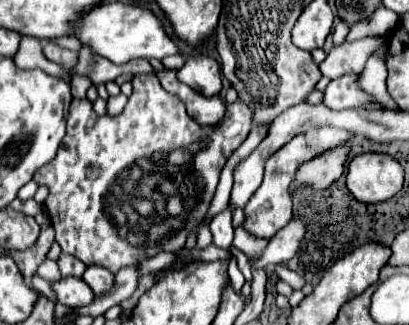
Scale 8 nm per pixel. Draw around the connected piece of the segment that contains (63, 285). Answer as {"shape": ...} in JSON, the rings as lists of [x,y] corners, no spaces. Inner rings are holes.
{"shape":[[[62,278],[52,286],[52,290],[58,296],[58,302],[62,302],[68,308],[78,308],[78,306],[88,306],[94,302],[94,292],[82,278]]]}

